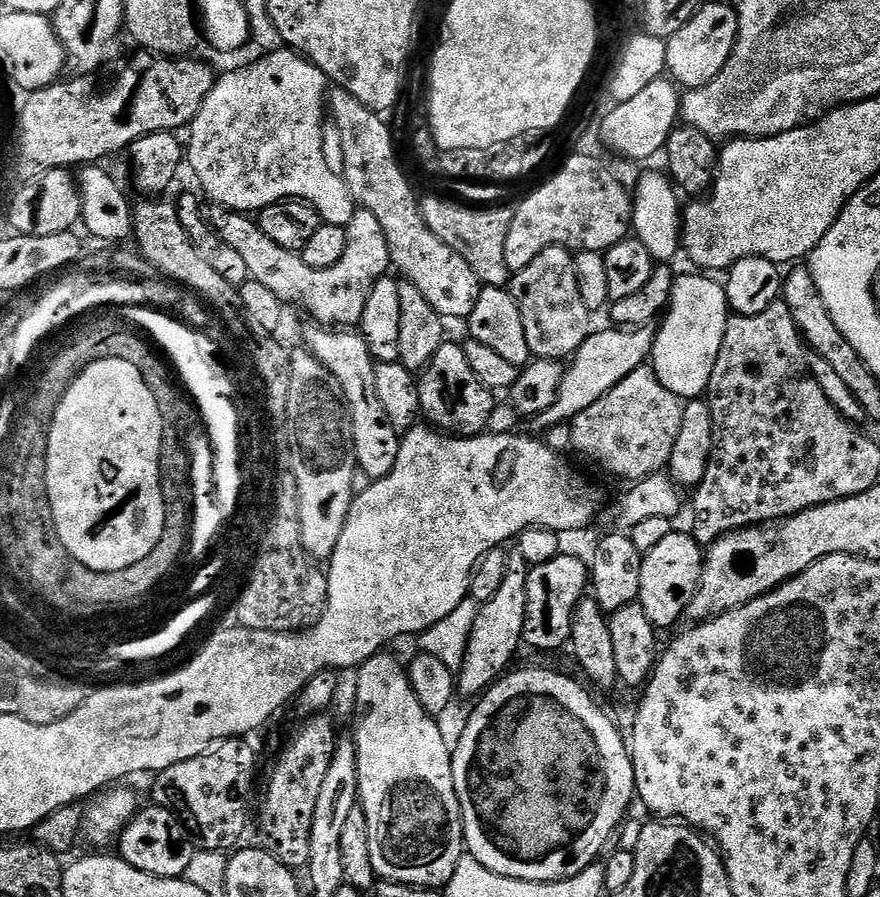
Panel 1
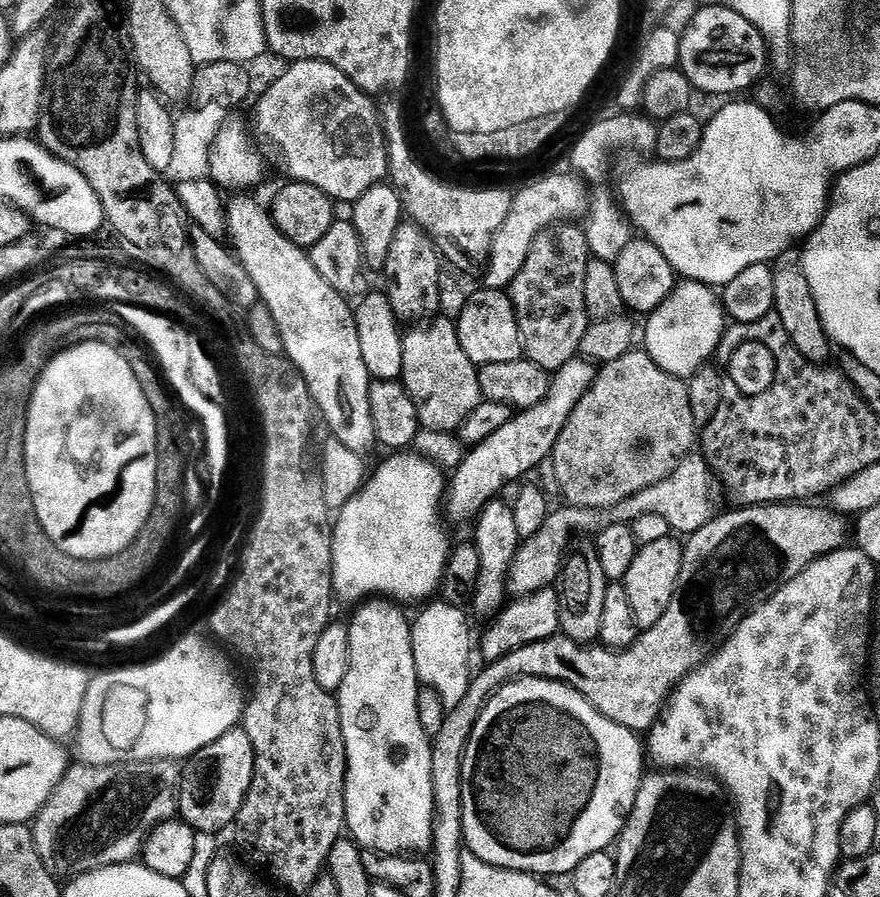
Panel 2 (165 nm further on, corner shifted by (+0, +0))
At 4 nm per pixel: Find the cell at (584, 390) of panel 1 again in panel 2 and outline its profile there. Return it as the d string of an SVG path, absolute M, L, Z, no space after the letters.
M577 358L566 362L566 366L562 366L557 372L551 373L548 389L546 390L546 398L542 398L542 402L538 402L538 406L530 406L517 411L513 415L512 420L506 422L506 426L502 426L502 430L494 430L494 434L490 434L490 438L486 438L481 444L475 445L465 455L464 461L451 473L450 487L446 492L447 519L449 521L451 521L450 519L475 521L479 517L480 511L491 500L497 499L501 495L500 491L507 484L512 484L515 480L520 480L523 476L530 475L543 460L545 463L552 455L554 442L558 442L558 434L562 434L562 426L566 426L570 414L574 414L574 406L578 406L578 402L582 402L586 390L590 390L597 371L597 365L591 360Z

